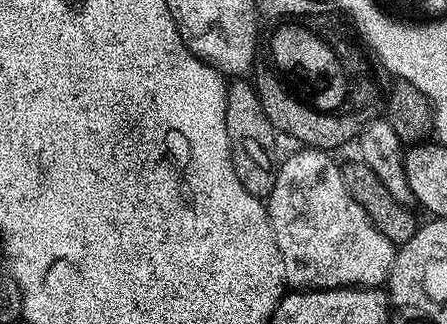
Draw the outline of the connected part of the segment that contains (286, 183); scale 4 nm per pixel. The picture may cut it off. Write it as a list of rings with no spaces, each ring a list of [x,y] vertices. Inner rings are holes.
[[[298,150],[277,165],[268,211],[276,246],[280,246],[286,283],[294,290],[378,288],[389,281],[396,245],[376,230],[360,202],[348,194],[339,161],[330,156],[333,155],[322,150]]]

